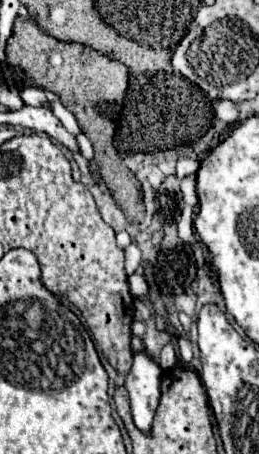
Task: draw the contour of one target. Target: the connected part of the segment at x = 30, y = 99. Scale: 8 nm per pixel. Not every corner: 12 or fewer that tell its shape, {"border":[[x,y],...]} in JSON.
{"border":[[26,87],[20,98],[26,105],[51,109],[45,92]]}

